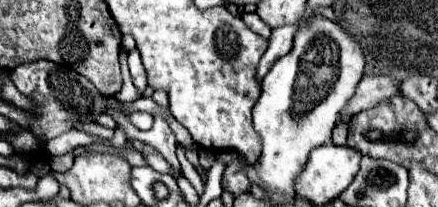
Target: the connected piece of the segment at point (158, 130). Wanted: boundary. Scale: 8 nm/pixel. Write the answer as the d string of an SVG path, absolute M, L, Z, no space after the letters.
M109 108L105 113L112 116L118 126L124 129L129 140L139 140L144 143L150 143L154 149L158 149L158 151L164 155L164 159L172 165L172 169L174 169L172 175L178 177L176 169L180 169L180 163L178 163L178 159L176 159L176 137L174 137L174 133L170 131L168 123L164 121L164 117L160 112L154 115L153 127L150 131L138 130L128 121L126 116Z

